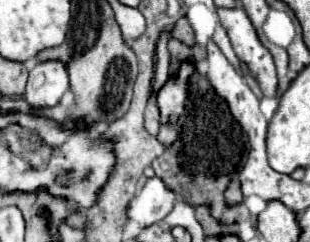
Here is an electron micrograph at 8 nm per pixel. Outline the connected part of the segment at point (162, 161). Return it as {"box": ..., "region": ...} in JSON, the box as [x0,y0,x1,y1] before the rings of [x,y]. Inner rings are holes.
{"box":[153,71,249,207],"region":[[[195,71],[189,77],[189,99],[185,109],[189,117],[179,119],[179,139],[153,161],[153,169],[175,195],[181,195],[193,207],[209,207],[209,201],[201,201],[201,197],[207,197],[207,193],[223,193],[227,189],[231,177],[243,165],[249,151],[249,139],[231,117],[227,103],[223,99],[219,101],[219,95],[201,71]]]}

